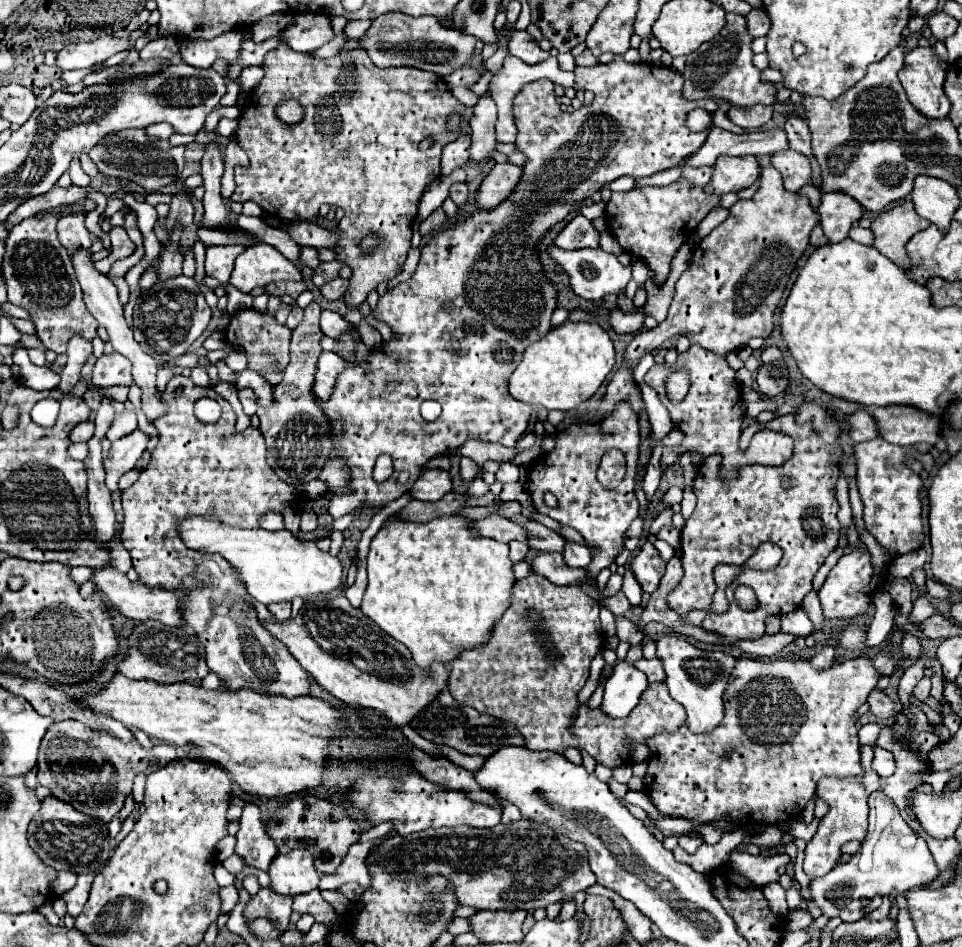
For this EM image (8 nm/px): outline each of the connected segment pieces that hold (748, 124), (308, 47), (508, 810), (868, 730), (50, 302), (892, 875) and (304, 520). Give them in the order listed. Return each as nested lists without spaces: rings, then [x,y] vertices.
[[[757,104],[753,108],[731,108],[729,110],[729,120],[745,130],[751,130],[751,128],[761,128],[763,124],[767,124],[773,116],[773,106],[763,106],[763,104]]]
[[[297,14],[279,34],[279,42],[285,42],[297,52],[317,50],[329,40],[333,40],[333,30],[323,14]]]
[[[504,801],[501,823],[511,824],[511,822],[515,822],[520,819],[522,819],[522,814],[520,813],[519,809],[515,805]]]
[[[869,722],[869,724],[861,726],[859,728],[859,742],[861,742],[861,746],[865,746],[865,744],[871,744],[873,746],[877,742],[879,732],[881,732],[881,726],[875,724],[875,722]]]
[[[53,208],[41,218],[29,218],[17,224],[5,240],[7,252],[3,260],[3,278],[9,302],[25,308],[33,316],[39,340],[55,354],[65,354],[67,342],[73,334],[81,334],[89,340],[97,336],[97,322],[93,322],[89,312],[85,312],[73,264],[67,250],[57,240],[57,222],[63,214],[65,212],[61,208]]]
[[[873,792],[869,796],[869,832],[861,842],[859,852],[853,854],[847,864],[837,864],[829,874],[813,880],[811,894],[825,916],[841,916],[843,922],[855,922],[867,916],[861,898],[873,900],[875,896],[905,894],[911,888],[931,884],[937,876],[937,864],[923,836],[907,826],[899,808],[883,792]]]
[[[313,510],[303,512],[301,514],[300,531],[302,532],[313,531],[318,526],[317,519],[318,516],[313,512]]]

